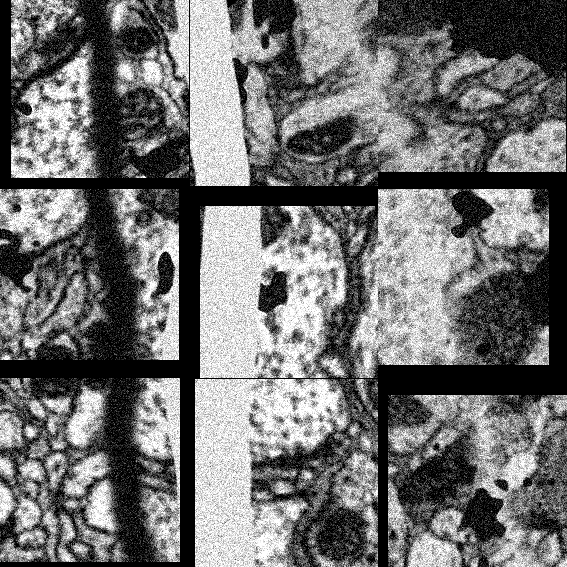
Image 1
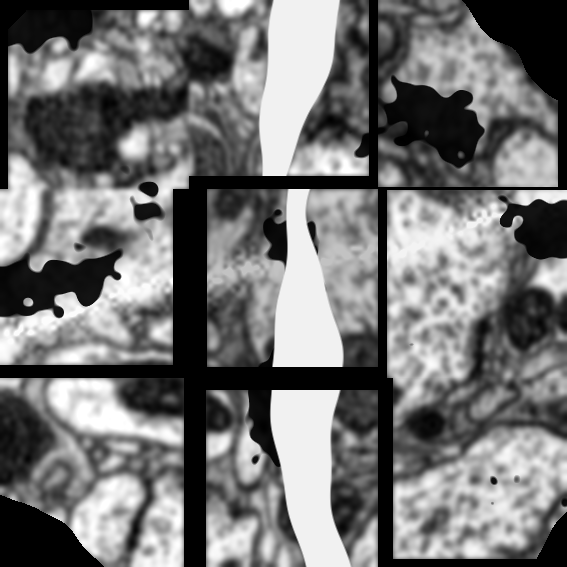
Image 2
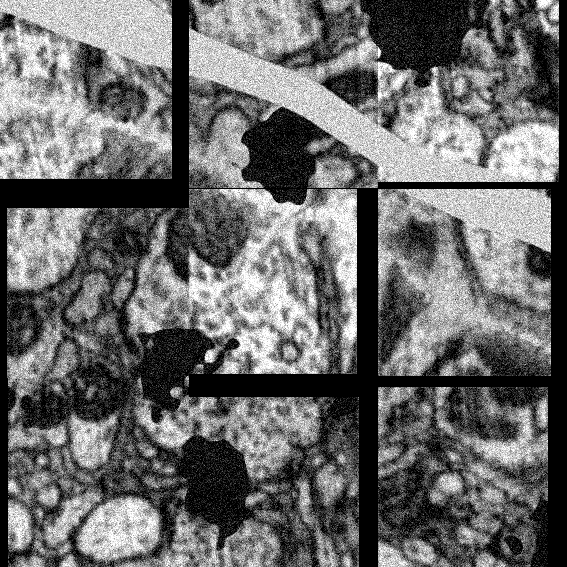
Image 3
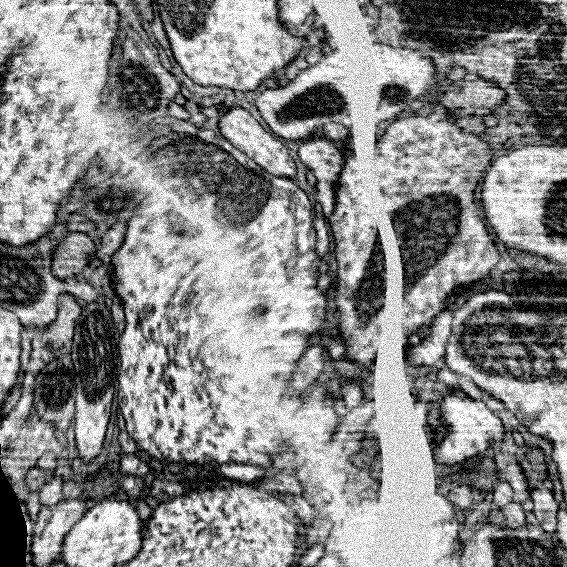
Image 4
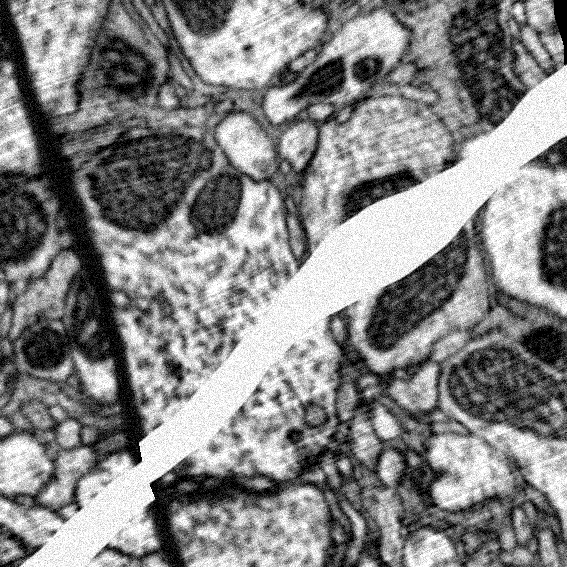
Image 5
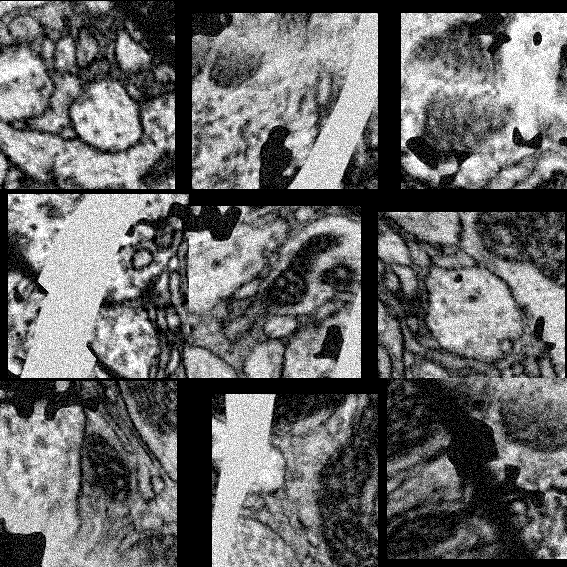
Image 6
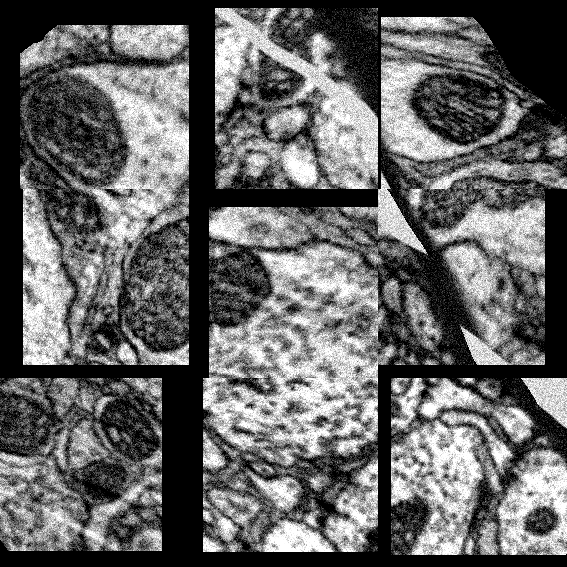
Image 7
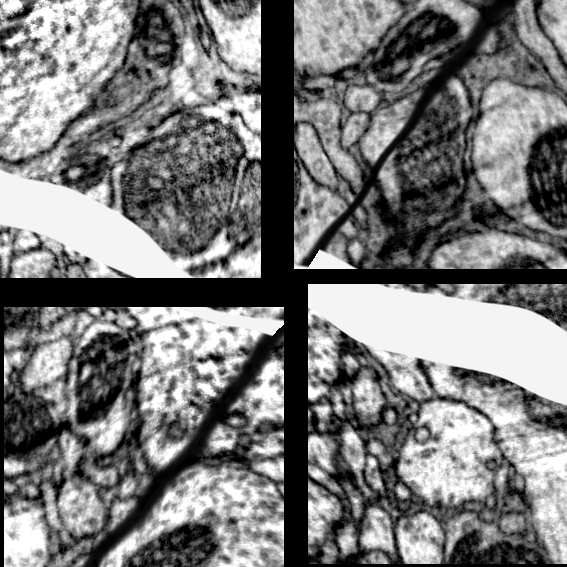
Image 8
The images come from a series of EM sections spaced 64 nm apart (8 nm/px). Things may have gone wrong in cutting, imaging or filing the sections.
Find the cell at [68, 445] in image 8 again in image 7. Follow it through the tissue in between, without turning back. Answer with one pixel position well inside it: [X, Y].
[242, 507]

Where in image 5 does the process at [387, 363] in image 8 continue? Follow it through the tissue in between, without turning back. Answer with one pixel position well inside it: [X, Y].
[415, 396]

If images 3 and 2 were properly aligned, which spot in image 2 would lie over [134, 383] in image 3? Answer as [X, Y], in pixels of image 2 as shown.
[500, 304]

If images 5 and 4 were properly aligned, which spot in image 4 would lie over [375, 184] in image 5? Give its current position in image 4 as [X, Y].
[415, 198]

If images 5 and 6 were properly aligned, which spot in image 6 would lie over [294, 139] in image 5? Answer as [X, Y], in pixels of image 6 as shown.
[260, 365]

